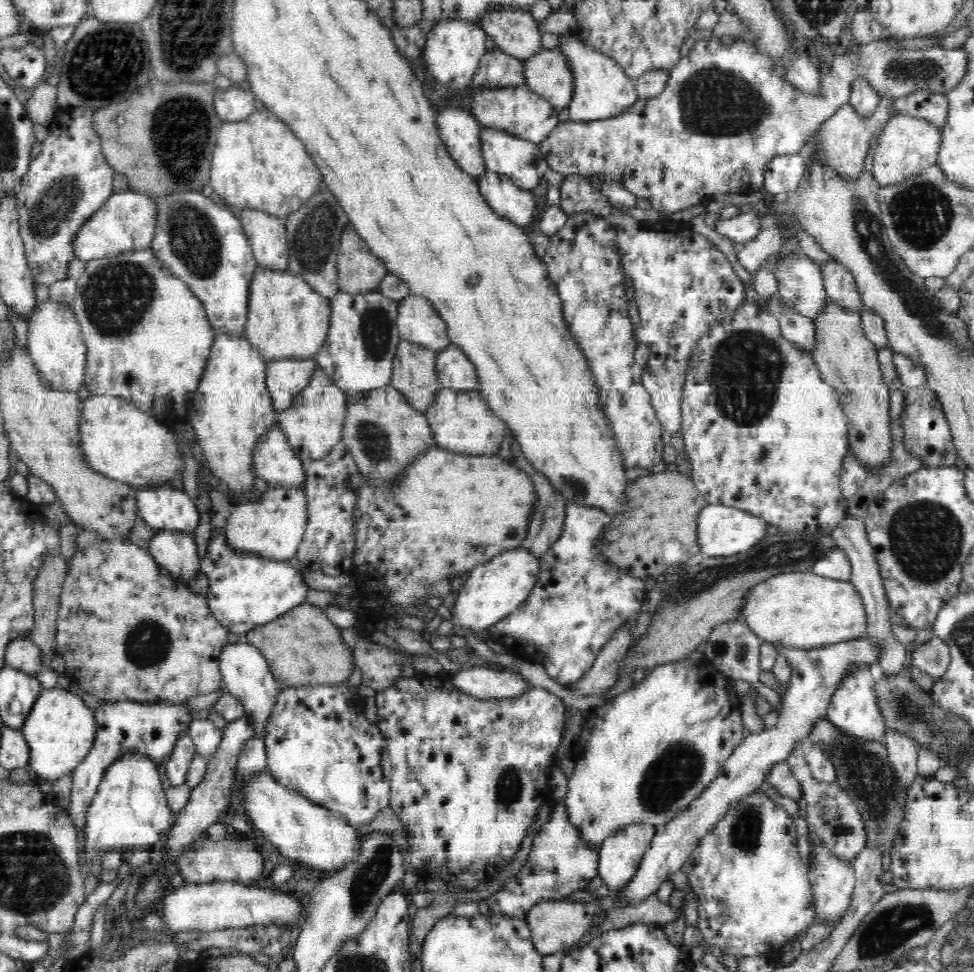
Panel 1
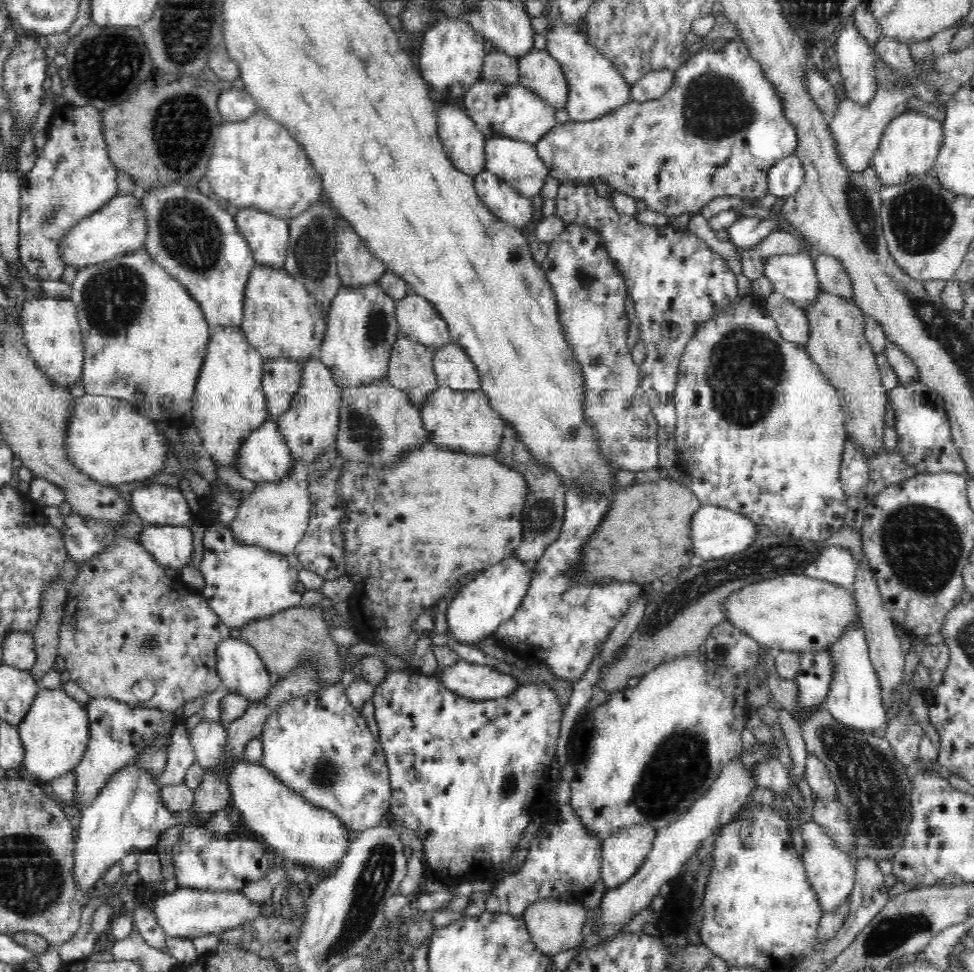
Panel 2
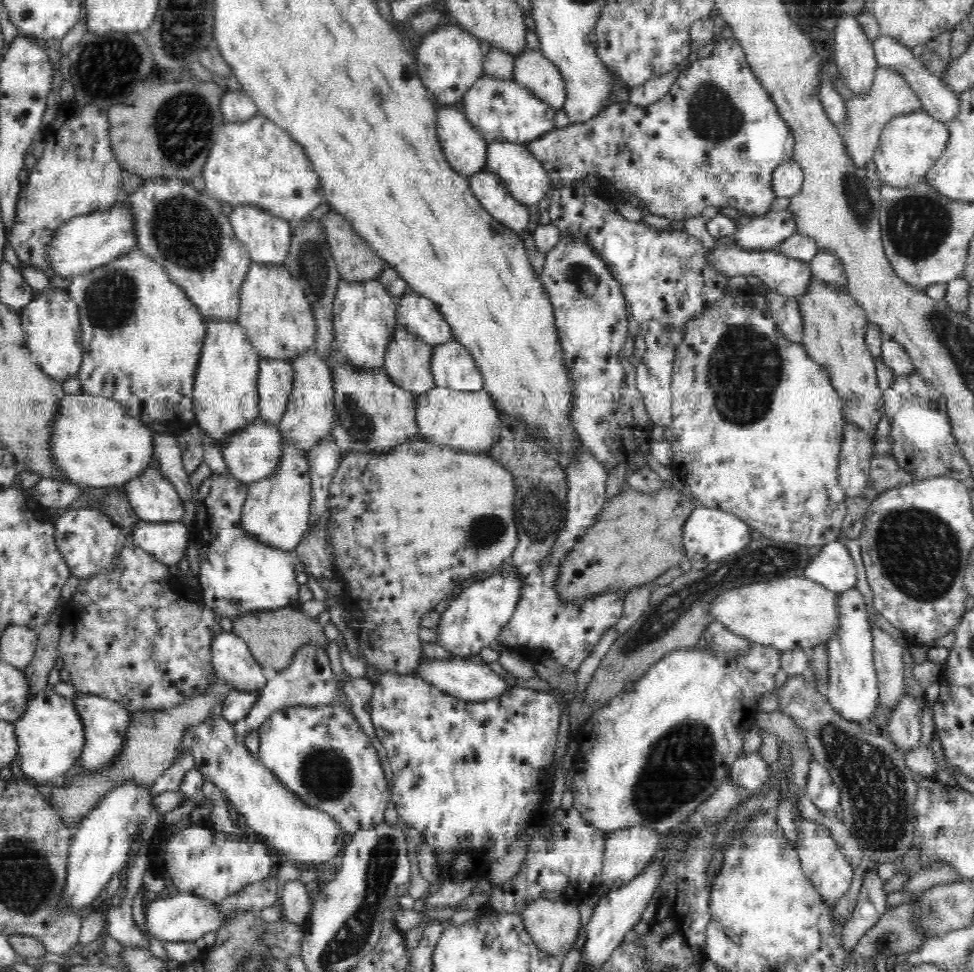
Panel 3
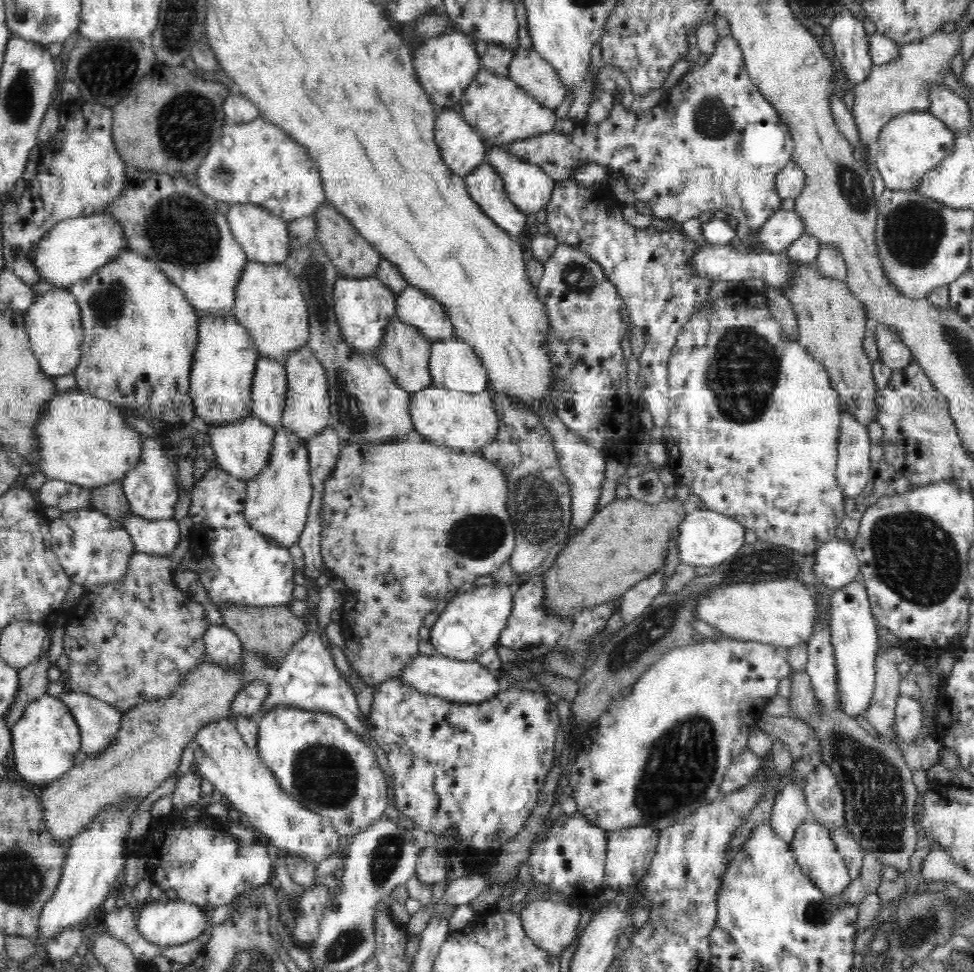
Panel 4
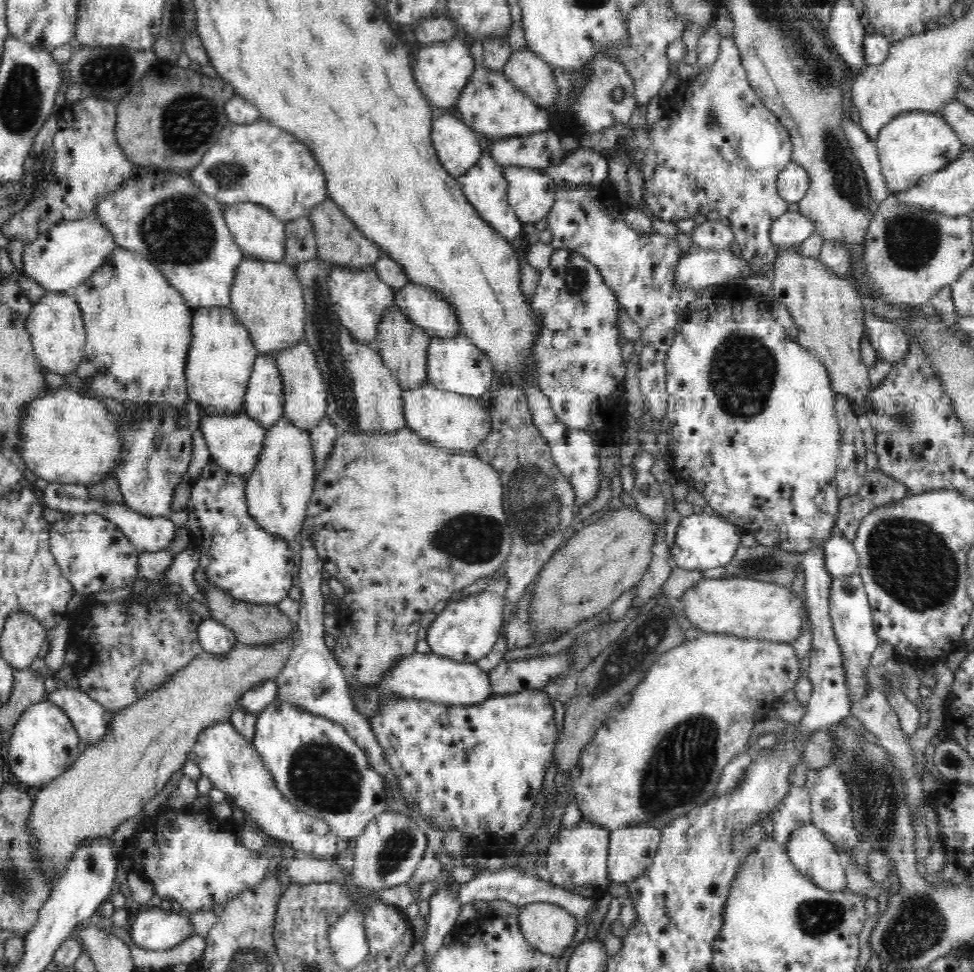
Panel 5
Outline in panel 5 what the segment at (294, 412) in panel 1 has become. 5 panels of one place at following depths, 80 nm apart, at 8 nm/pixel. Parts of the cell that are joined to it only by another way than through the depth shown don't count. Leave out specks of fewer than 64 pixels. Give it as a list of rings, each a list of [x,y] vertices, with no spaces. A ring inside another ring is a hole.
[[[302,340],[296,347],[278,351],[271,356],[277,361],[277,367],[281,371],[281,379],[284,383],[283,418],[287,422],[294,423],[299,430],[312,430],[322,419],[326,418],[327,410],[325,383],[313,350],[305,340]]]

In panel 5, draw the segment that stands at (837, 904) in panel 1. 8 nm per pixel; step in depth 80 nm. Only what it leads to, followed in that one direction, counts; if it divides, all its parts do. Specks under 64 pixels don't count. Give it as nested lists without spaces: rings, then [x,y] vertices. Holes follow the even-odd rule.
[[[811,823],[803,825],[792,832],[789,841],[784,845],[790,860],[802,876],[809,877],[814,884],[827,891],[836,892],[845,888],[847,876],[842,863],[843,858],[822,829],[818,829]]]

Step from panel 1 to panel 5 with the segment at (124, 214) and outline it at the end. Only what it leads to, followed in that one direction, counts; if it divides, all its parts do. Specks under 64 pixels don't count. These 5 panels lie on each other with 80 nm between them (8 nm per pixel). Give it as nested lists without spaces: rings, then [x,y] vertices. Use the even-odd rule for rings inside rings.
[[[91,216],[80,220],[66,220],[26,245],[20,264],[24,276],[32,278],[47,291],[69,292],[90,280],[109,261],[116,248],[117,240],[113,232],[101,222],[101,218]]]

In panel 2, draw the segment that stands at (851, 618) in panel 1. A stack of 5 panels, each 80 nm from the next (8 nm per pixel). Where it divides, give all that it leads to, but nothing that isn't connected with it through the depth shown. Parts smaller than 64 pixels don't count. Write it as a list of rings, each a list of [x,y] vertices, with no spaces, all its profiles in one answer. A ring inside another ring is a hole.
[[[786,574],[749,584],[729,596],[725,620],[757,640],[762,647],[779,651],[820,651],[836,643],[854,623],[859,609],[853,591],[838,584],[806,576]]]

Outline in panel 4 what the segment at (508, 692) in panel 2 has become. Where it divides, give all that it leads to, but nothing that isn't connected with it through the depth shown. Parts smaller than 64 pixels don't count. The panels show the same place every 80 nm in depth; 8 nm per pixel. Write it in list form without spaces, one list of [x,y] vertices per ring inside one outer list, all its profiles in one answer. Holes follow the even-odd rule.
[[[418,655],[408,664],[398,678],[418,693],[428,693],[454,703],[480,703],[488,701],[500,692],[497,673],[484,668],[477,660],[456,660],[446,655]]]

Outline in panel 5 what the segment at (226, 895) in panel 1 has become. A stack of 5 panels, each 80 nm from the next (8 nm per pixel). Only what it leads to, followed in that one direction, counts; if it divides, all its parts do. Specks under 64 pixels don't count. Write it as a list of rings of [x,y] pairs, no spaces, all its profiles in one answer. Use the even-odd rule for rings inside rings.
[[[160,907],[140,910],[132,919],[132,938],[138,948],[166,950],[180,944],[190,934],[190,922],[184,914],[168,914]]]

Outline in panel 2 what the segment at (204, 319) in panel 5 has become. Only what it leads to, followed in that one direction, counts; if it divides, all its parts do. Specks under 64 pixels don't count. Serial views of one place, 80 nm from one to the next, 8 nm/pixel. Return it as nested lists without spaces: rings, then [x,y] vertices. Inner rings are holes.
[[[216,327],[210,336],[205,359],[192,397],[193,426],[210,456],[234,468],[236,452],[248,435],[269,420],[262,388],[263,356],[251,346],[241,327]]]

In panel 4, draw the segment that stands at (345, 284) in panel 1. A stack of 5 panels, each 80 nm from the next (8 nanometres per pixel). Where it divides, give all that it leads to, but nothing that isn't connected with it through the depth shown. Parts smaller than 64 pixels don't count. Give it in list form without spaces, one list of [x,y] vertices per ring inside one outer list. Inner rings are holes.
[[[326,203],[313,214],[316,217],[315,238],[323,246],[326,256],[336,267],[338,274],[354,279],[374,276],[383,260],[381,254],[374,249],[374,245],[360,236],[349,220],[338,212],[334,206]]]

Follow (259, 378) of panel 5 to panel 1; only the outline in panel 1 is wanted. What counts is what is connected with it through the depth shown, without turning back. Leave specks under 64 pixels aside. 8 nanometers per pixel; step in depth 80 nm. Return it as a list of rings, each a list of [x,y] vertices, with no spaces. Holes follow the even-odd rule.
[[[314,357],[267,361],[266,384],[278,413],[293,405],[294,399],[309,386],[317,368]]]

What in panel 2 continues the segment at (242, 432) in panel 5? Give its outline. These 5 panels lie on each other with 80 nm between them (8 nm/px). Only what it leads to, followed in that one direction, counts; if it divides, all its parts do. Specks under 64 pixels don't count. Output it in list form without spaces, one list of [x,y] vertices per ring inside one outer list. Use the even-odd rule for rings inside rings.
[[[268,420],[261,425],[238,453],[238,474],[257,484],[289,479],[296,462],[277,423]]]

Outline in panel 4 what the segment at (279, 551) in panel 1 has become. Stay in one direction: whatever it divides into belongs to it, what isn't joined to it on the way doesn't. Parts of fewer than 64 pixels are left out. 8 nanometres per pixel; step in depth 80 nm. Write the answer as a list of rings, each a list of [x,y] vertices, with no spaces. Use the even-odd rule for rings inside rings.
[[[280,426],[273,438],[269,463],[261,475],[247,482],[243,512],[246,522],[259,534],[266,535],[270,542],[291,547],[295,542],[298,543],[302,536],[309,517],[312,495],[313,484],[307,444],[292,431]]]

